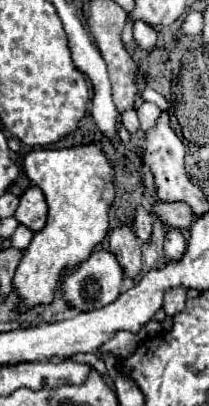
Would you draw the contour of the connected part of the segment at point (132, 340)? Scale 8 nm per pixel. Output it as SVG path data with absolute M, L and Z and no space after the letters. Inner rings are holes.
M120 330L110 342L106 342L106 344L100 348L100 352L110 350L110 352L114 352L118 358L126 358L126 356L130 356L130 354L136 350L136 346L138 346L138 336L136 336L134 332Z

